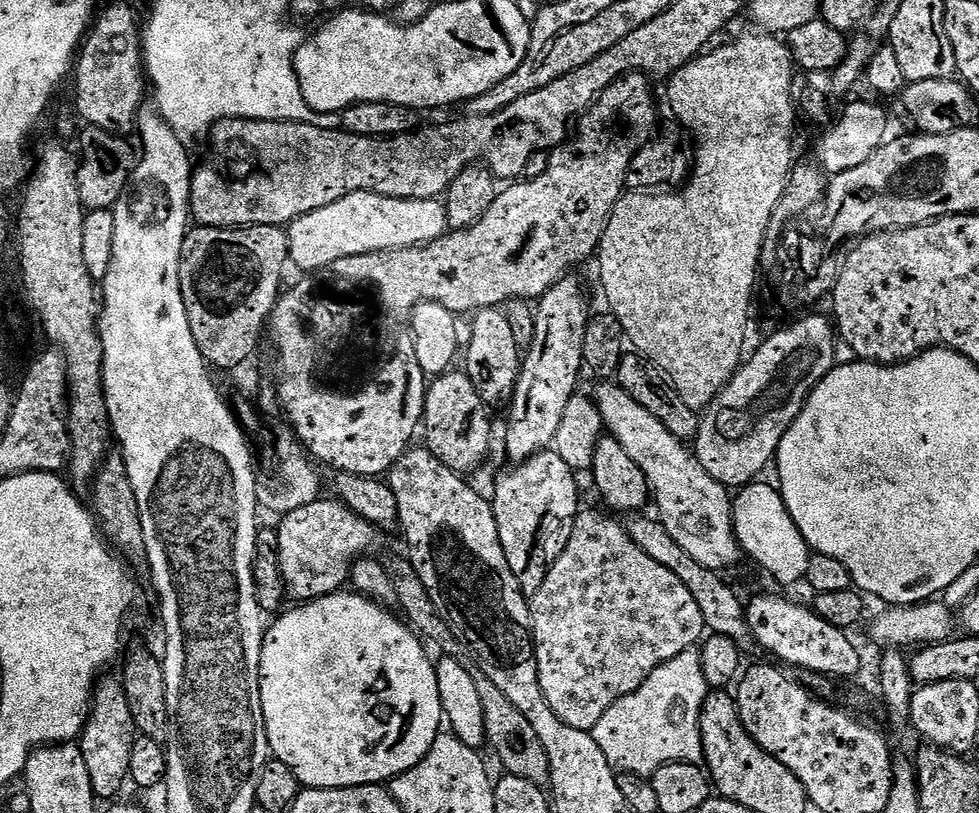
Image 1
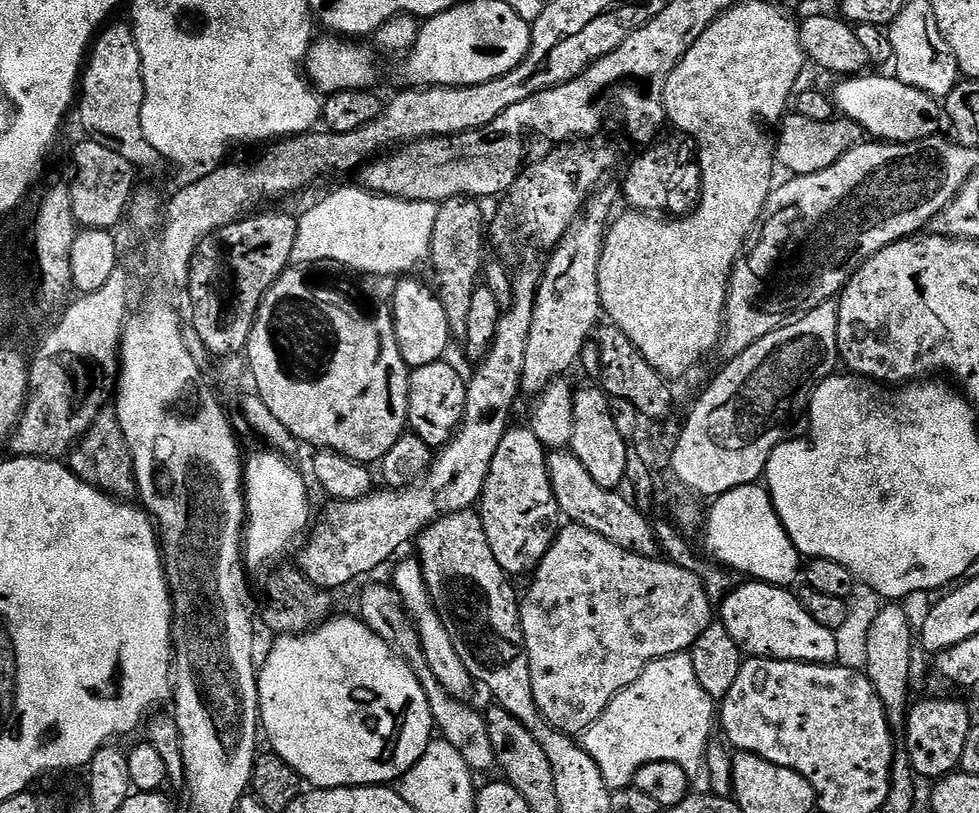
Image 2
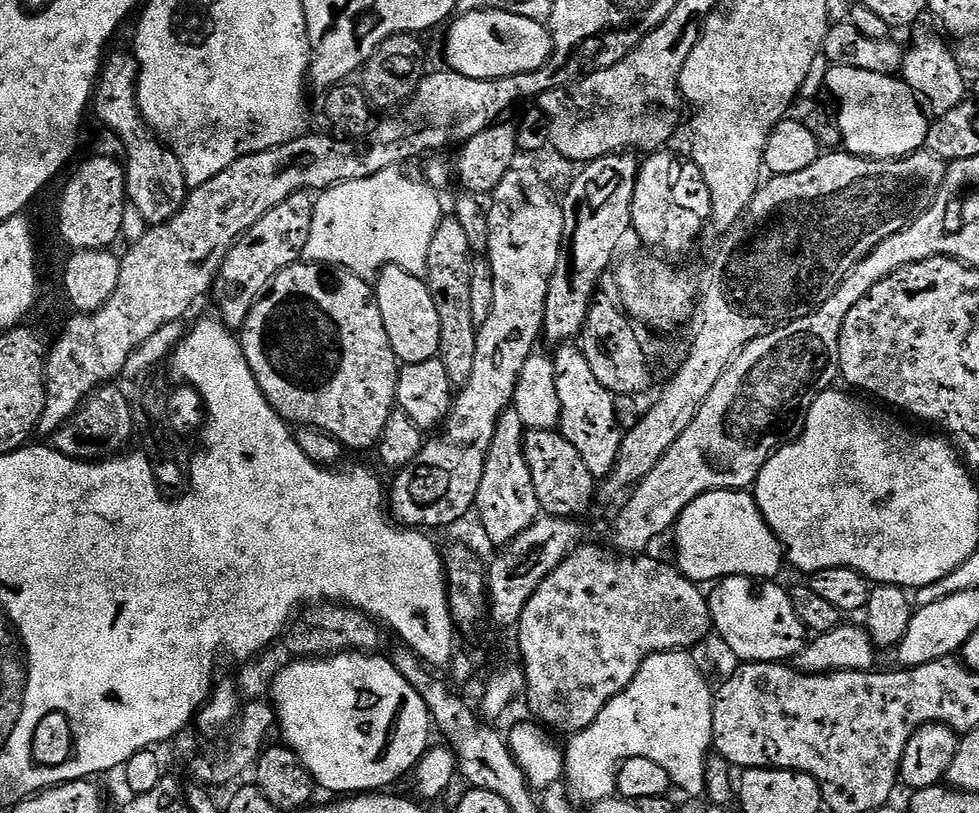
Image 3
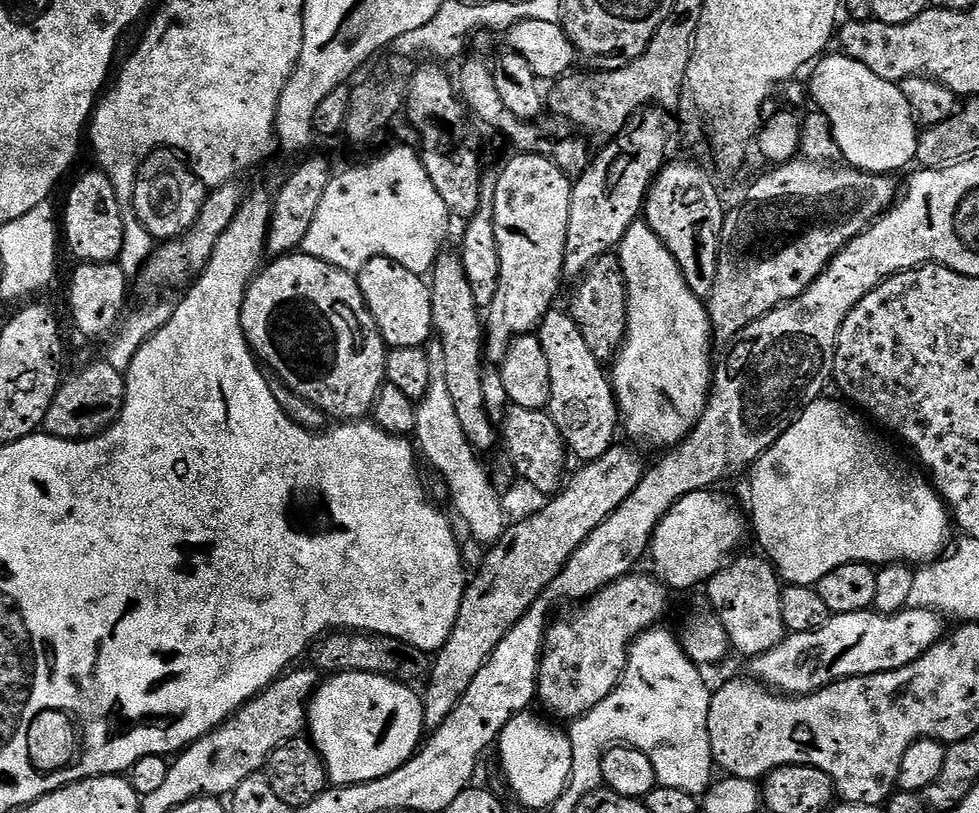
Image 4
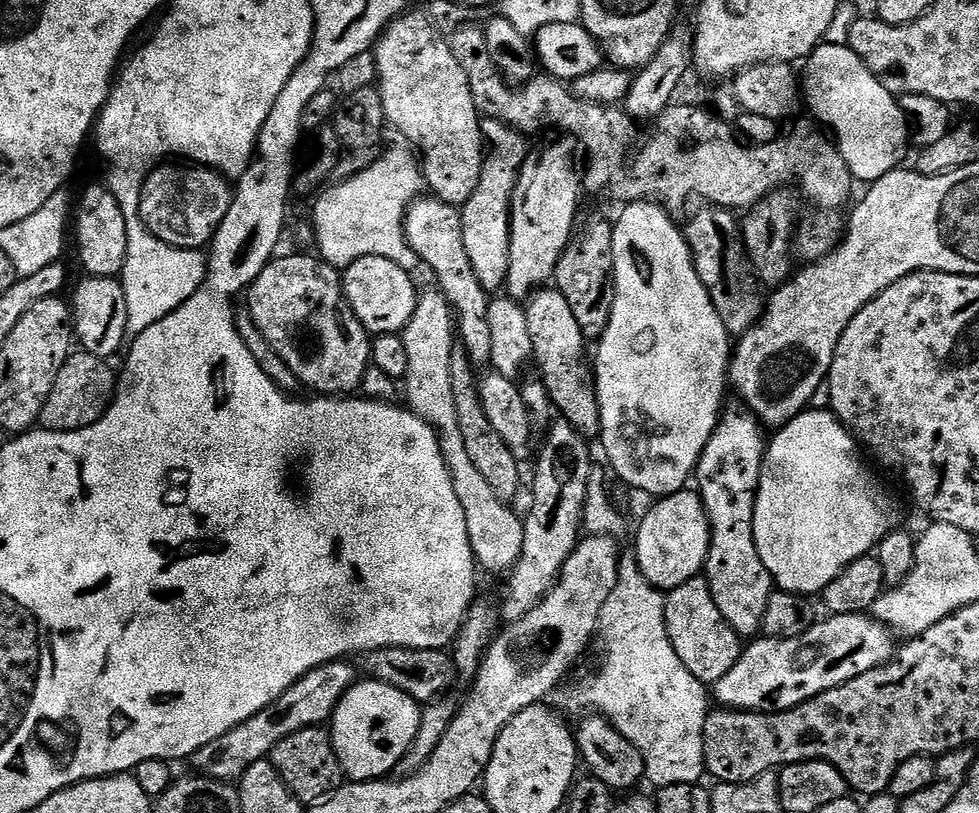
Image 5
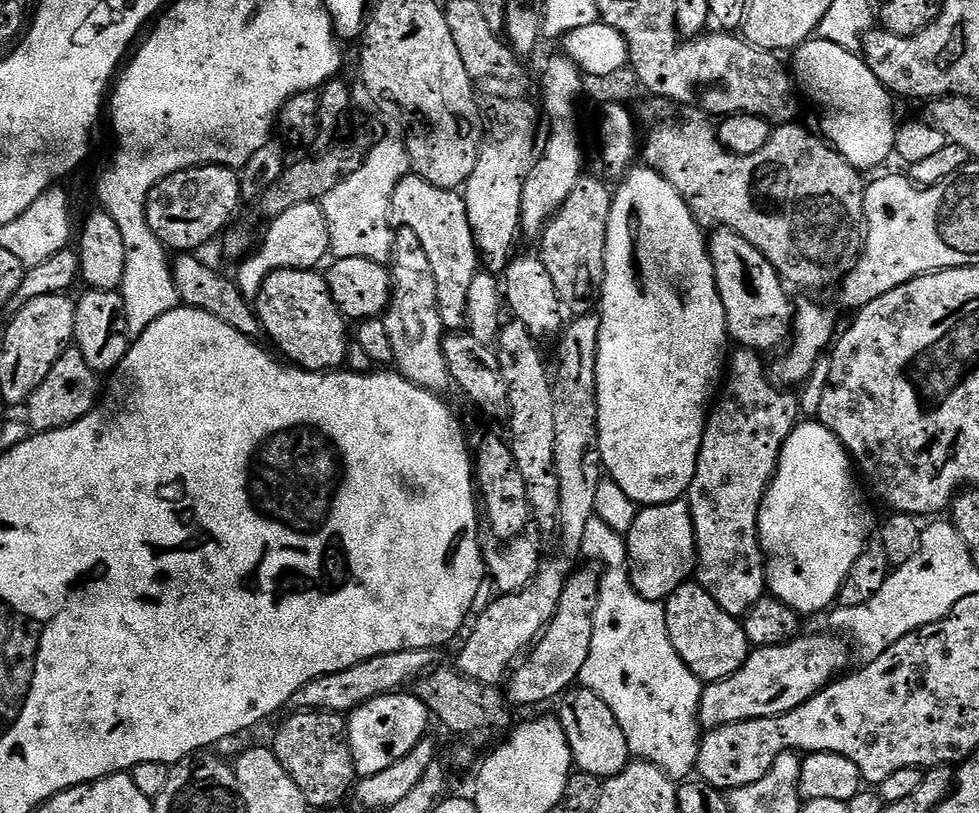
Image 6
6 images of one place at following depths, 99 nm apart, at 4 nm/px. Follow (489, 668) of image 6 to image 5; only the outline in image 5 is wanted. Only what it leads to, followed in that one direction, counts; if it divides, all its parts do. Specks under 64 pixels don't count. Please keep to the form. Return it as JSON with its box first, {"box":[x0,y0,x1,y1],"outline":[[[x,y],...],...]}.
{"box":[502,418,594,622],"outline":[[[562,418],[557,419],[548,430],[548,441],[540,457],[539,452],[535,457],[532,505],[528,508],[528,516],[523,517],[522,554],[507,577],[508,597],[504,600],[504,608],[502,604],[502,616],[508,622],[521,620],[544,599],[544,595],[556,585],[566,558],[570,558],[582,539],[586,490],[594,475],[589,441]]]}

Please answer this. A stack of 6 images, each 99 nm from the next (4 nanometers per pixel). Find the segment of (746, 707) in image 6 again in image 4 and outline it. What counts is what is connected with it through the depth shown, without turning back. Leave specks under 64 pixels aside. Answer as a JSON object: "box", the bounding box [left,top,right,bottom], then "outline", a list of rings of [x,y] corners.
{"box":[751,607,945,696],"outline":[[[906,607],[896,615],[884,615],[875,610],[855,612],[854,614],[833,615],[822,626],[813,632],[785,635],[784,640],[774,650],[766,650],[766,654],[751,657],[751,679],[765,688],[772,689],[786,696],[809,696],[812,692],[822,690],[839,680],[849,680],[870,674],[893,672],[926,654],[938,641],[945,639],[945,617],[938,612],[930,612],[925,608]]]}

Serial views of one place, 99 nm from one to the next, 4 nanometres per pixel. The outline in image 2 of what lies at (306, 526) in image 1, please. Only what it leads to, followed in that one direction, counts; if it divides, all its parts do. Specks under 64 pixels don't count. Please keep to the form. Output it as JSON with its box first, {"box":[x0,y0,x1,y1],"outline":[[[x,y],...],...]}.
{"box":[294,268,541,590],"outline":[[[524,268],[520,273],[515,273],[512,281],[512,305],[501,315],[491,348],[483,360],[475,365],[476,373],[473,374],[472,380],[470,376],[467,381],[468,397],[464,407],[464,420],[456,429],[456,435],[435,453],[427,472],[402,488],[385,487],[384,492],[373,491],[371,496],[362,500],[332,500],[321,516],[319,513],[318,519],[311,525],[303,541],[305,544],[300,557],[295,557],[294,560],[296,567],[302,570],[302,574],[306,574],[306,578],[310,578],[310,582],[314,582],[314,586],[329,590],[346,587],[351,580],[382,567],[399,548],[406,547],[411,540],[413,543],[420,533],[425,532],[438,518],[454,512],[467,512],[479,501],[484,493],[486,478],[490,474],[490,462],[494,462],[494,454],[498,450],[498,442],[502,442],[513,423],[512,407],[515,406],[516,399],[521,399],[522,396],[520,383],[526,362],[526,342],[530,338],[530,322],[534,318],[540,277],[541,273],[532,268]]]}

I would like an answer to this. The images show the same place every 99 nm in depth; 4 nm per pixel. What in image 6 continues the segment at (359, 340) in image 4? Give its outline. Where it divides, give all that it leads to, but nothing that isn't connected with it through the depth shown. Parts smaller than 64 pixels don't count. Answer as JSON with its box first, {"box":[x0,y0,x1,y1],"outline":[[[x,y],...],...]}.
{"box":[254,268,350,372],"outline":[[[286,268],[271,273],[254,299],[254,307],[264,324],[267,339],[272,339],[280,347],[279,355],[289,356],[284,358],[295,367],[308,372],[331,372],[347,361],[350,328],[348,332],[346,319],[319,271]]]}

